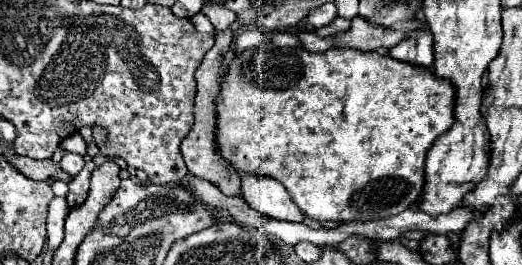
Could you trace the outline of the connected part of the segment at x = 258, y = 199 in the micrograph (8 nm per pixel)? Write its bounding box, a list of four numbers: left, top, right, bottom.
[241,173,305,223]

